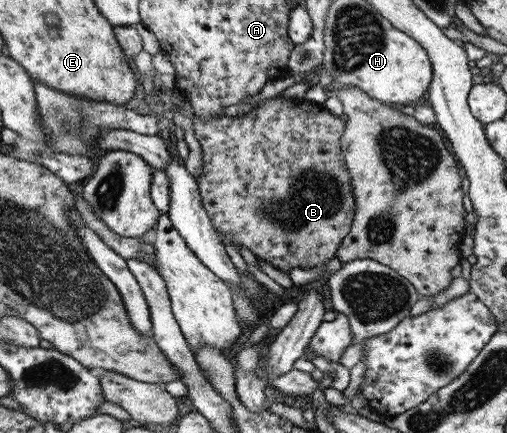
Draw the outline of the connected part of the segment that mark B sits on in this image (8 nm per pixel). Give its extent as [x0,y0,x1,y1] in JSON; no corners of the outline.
[192,98,354,273]

